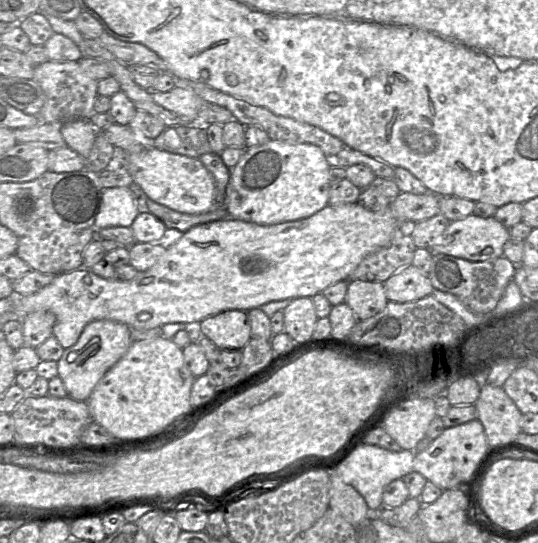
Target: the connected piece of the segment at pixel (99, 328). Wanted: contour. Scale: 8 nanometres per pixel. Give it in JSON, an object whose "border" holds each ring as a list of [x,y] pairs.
{"border":[[[95,320],[82,330],[77,342],[65,348],[57,361],[58,376],[61,378],[67,395],[77,401],[86,401],[95,386],[127,352],[132,343],[131,328],[114,320]]]}

